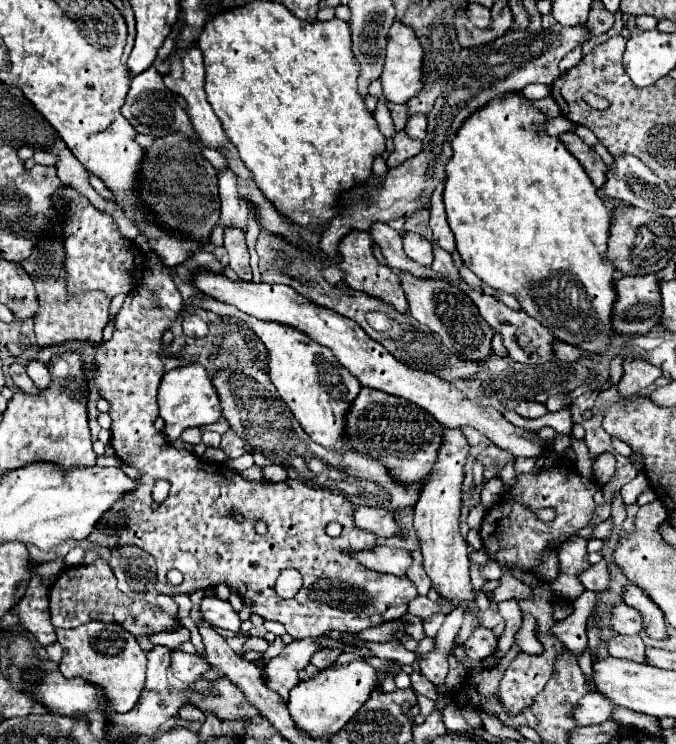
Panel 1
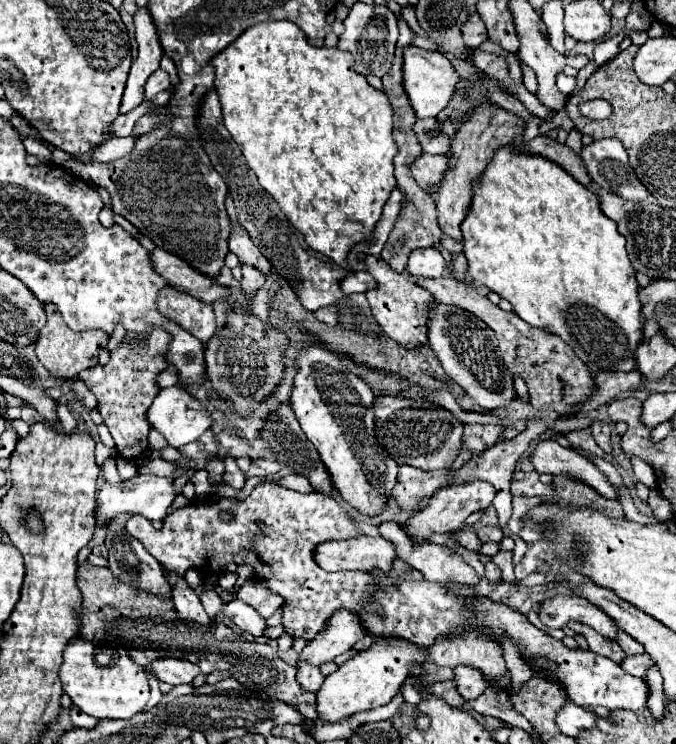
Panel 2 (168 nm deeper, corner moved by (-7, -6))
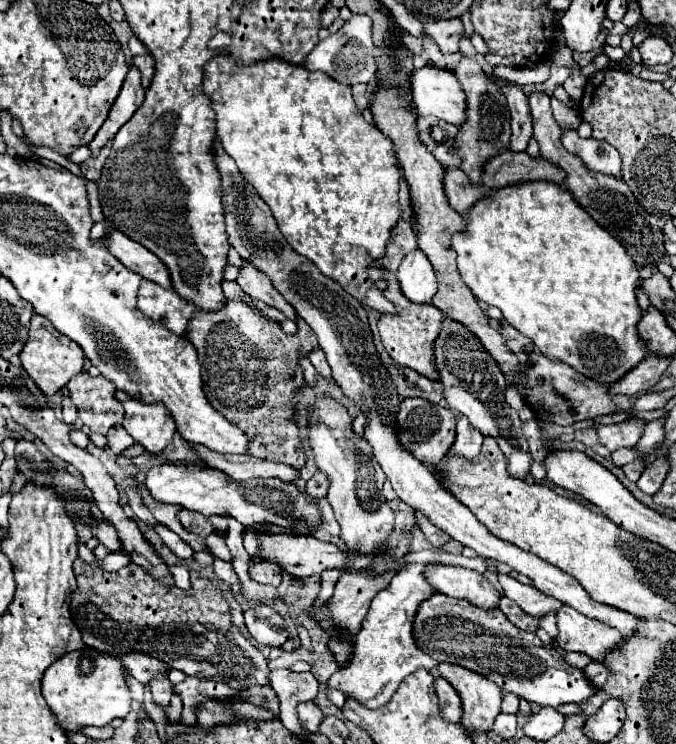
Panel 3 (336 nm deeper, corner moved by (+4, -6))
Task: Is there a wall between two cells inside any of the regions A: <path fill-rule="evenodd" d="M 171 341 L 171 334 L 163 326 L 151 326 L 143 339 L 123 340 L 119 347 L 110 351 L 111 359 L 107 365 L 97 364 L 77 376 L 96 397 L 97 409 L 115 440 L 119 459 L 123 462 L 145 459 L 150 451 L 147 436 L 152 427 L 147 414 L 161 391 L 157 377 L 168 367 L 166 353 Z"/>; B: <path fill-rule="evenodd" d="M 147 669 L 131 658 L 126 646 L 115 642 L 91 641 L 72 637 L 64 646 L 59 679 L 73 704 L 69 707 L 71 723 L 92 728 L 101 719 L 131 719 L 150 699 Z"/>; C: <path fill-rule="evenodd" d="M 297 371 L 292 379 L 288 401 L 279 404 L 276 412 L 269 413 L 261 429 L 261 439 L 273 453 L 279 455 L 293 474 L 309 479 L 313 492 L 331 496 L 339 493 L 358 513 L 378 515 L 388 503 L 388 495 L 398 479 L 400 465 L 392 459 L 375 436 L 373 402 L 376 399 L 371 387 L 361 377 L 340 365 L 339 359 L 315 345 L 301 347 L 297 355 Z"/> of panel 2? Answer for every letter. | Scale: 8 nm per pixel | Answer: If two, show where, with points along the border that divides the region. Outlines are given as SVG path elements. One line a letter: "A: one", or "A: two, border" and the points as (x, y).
A: one
B: two, border (73, 704), (86, 713), (98, 719)
C: two, border (289, 401), (302, 432), (315, 447), (332, 478), (332, 485), (338, 491)

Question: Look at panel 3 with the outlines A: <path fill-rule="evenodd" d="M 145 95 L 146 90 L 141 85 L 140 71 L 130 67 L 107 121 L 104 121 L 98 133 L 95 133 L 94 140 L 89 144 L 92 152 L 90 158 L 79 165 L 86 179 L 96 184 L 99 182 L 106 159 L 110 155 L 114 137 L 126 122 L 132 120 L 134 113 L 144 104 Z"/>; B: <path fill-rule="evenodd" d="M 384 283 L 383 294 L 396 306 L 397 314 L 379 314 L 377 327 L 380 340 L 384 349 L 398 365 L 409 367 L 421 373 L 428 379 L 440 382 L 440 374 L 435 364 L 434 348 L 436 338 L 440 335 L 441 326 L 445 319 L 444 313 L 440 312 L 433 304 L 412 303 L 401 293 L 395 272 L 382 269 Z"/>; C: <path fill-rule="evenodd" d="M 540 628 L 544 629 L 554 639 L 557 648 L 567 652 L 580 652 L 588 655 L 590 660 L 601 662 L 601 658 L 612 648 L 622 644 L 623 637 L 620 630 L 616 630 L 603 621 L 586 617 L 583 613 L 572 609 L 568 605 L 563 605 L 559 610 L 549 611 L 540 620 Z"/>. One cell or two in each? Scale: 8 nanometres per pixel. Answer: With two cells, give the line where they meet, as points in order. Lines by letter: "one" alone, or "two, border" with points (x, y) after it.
A: two, border (113, 140), (110, 140), (96, 156), (91, 156)
B: one
C: two, border (557, 610), (555, 614), (557, 635), (554, 640)

